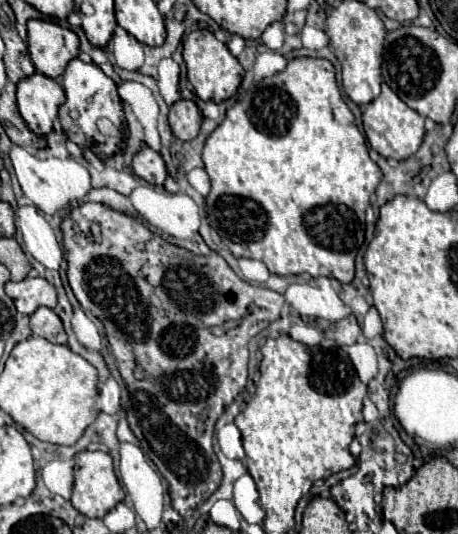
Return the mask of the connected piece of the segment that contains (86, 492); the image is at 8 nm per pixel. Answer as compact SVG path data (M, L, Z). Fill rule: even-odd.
M81 452L75 456L75 486L71 504L91 518L103 518L115 504L119 504L125 498L123 488L119 486L119 480L113 470L113 458L107 452Z

